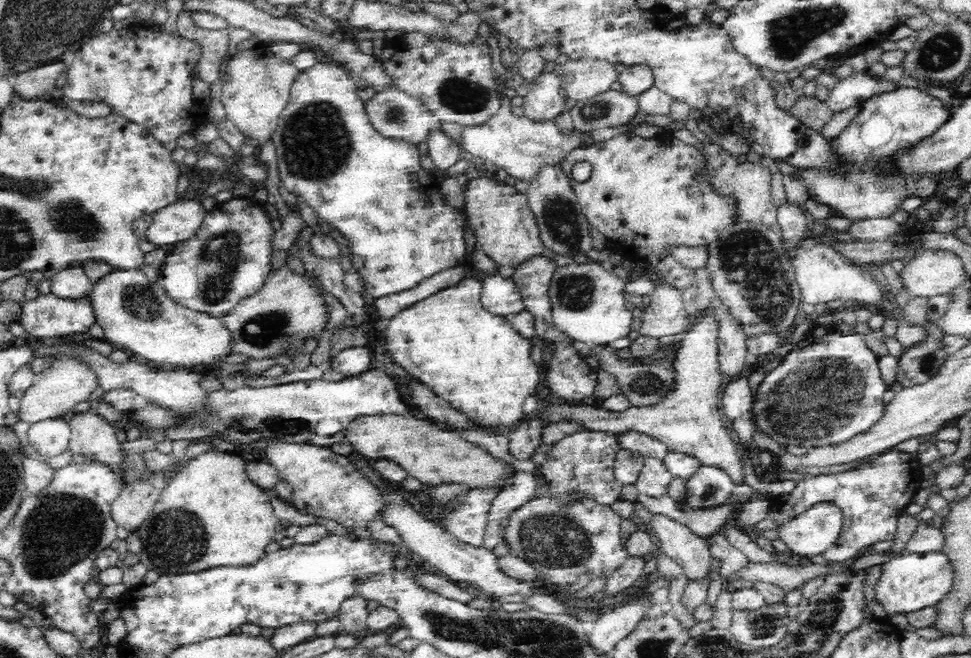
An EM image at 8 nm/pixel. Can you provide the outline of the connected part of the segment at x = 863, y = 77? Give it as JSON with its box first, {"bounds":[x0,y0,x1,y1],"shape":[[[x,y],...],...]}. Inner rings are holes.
{"bounds":[827,70,898,113],"shape":[[[864,70],[848,78],[839,79],[828,90],[827,105],[837,113],[854,106],[861,106],[872,96],[881,92],[892,92],[896,88],[898,82],[886,80],[882,76],[872,75],[868,70]]]}

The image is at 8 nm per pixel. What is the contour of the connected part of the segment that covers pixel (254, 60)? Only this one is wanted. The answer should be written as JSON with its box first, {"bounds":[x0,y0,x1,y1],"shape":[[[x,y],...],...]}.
{"bounds":[219,44,298,149],"shape":[[[263,44],[256,49],[239,51],[231,56],[222,76],[222,90],[219,99],[225,106],[225,113],[230,122],[252,140],[258,140],[257,149],[272,139],[278,126],[283,108],[289,101],[289,92],[298,73],[290,61],[282,61],[274,56]]]}

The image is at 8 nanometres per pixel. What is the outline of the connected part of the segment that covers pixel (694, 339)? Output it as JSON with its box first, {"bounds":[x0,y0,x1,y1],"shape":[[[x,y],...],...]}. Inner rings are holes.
{"bounds":[545,309,746,486],"shape":[[[706,309],[706,315],[700,321],[688,326],[680,348],[676,350],[676,358],[672,366],[676,369],[677,386],[672,393],[656,405],[642,408],[630,408],[625,412],[613,412],[604,408],[592,408],[564,404],[551,407],[545,411],[545,418],[549,422],[558,420],[576,420],[585,424],[587,431],[601,431],[615,434],[634,430],[642,432],[660,440],[671,452],[688,454],[698,460],[701,466],[718,468],[728,475],[736,486],[746,484],[745,470],[742,470],[737,445],[730,437],[720,419],[719,402],[721,383],[724,379],[719,371],[717,353],[718,329],[711,311]]]}

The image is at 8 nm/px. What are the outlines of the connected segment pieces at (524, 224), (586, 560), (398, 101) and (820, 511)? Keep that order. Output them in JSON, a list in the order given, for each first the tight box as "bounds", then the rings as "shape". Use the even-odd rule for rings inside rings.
[{"bounds":[464,175,542,266],"shape":[[[483,175],[469,180],[466,185],[464,211],[480,250],[500,266],[514,266],[541,254],[542,239],[526,194],[520,194],[515,186],[498,183]]]},{"bounds":[502,488,630,587],"shape":[[[544,488],[531,501],[516,508],[503,523],[502,539],[508,543],[511,553],[533,565],[541,581],[552,582],[556,587],[576,583],[579,576],[586,571],[592,571],[592,578],[609,577],[630,555],[625,544],[621,542],[621,516],[609,506],[602,506],[583,498],[585,494],[576,495],[578,500],[574,502],[574,506],[563,506],[549,498],[547,489]]]},{"bounds":[366,88,435,146],"shape":[[[388,88],[384,92],[377,92],[370,100],[366,101],[366,112],[370,117],[372,126],[382,136],[389,139],[404,140],[410,146],[418,146],[418,143],[428,140],[430,130],[435,126],[435,118],[427,107],[417,98],[402,92],[398,88]]]},{"bounds":[776,503,844,557],"shape":[[[818,503],[780,524],[776,534],[794,554],[811,557],[832,549],[843,530],[844,516],[839,507]]]}]

